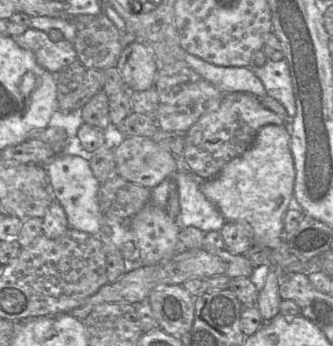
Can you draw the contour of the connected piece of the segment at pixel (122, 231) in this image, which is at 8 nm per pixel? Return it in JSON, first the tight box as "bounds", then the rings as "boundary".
{"bounds":[43,154,138,262],"boundary":[[[59,154],[43,166],[49,177],[54,199],[66,212],[69,228],[89,233],[100,240],[105,247],[105,256],[110,251],[121,251],[126,262],[137,259],[138,251],[129,228],[130,220],[113,220],[101,211],[98,201],[101,184],[94,176],[88,160],[80,156]]]}

